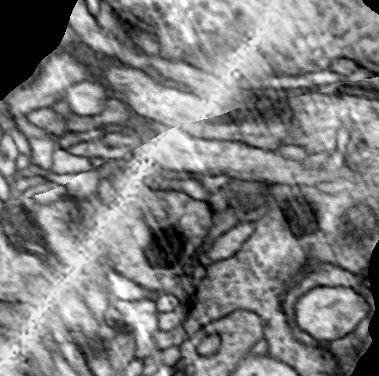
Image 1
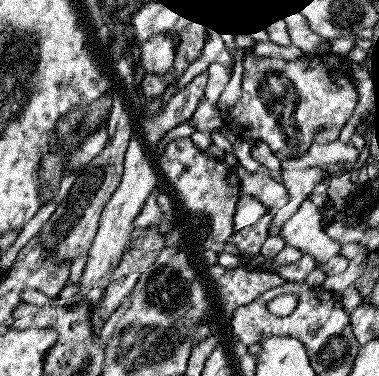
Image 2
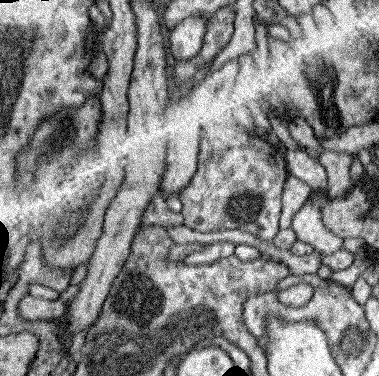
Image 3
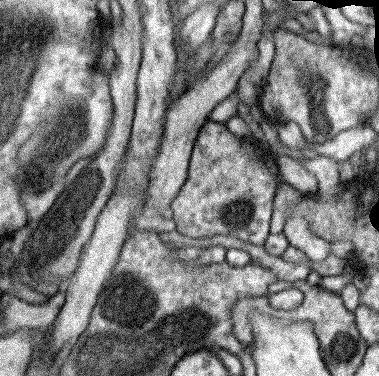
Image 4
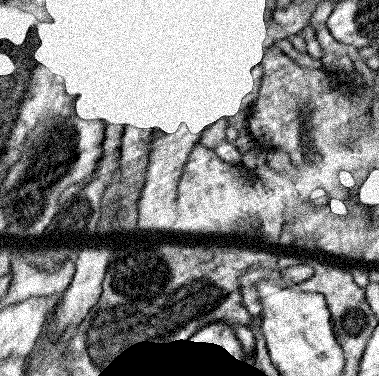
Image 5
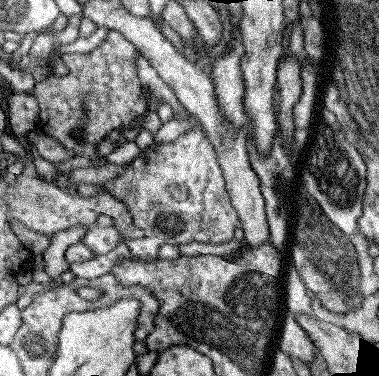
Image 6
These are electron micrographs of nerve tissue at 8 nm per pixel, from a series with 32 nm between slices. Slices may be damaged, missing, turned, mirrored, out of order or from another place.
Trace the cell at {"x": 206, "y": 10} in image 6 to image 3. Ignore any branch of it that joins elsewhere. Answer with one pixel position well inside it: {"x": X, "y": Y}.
{"x": 187, "y": 39}

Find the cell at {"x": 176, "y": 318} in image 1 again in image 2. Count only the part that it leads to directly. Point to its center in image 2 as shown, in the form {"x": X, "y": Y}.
{"x": 290, "y": 256}

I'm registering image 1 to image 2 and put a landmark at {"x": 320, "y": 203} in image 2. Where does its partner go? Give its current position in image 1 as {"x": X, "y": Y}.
{"x": 114, "y": 315}

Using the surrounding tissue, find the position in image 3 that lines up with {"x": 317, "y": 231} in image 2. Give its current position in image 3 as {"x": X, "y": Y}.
{"x": 322, "y": 226}

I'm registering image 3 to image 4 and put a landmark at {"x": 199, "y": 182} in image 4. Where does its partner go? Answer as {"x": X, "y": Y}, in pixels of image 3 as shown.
{"x": 208, "y": 177}

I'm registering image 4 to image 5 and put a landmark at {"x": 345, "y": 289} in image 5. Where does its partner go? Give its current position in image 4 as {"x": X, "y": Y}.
{"x": 334, "y": 315}

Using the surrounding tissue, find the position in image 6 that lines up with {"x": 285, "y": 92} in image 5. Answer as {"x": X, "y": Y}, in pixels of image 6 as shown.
{"x": 104, "y": 75}

